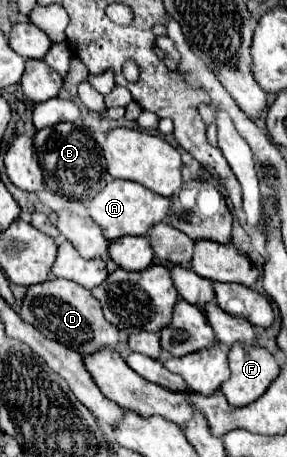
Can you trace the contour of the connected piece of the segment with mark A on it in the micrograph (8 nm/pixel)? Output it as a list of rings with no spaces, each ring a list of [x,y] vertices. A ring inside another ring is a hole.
[[[113,180],[109,182],[87,206],[89,216],[101,226],[107,240],[121,238],[125,234],[143,236],[155,222],[165,222],[169,214],[169,198],[163,198],[145,186],[139,186],[131,180]]]

